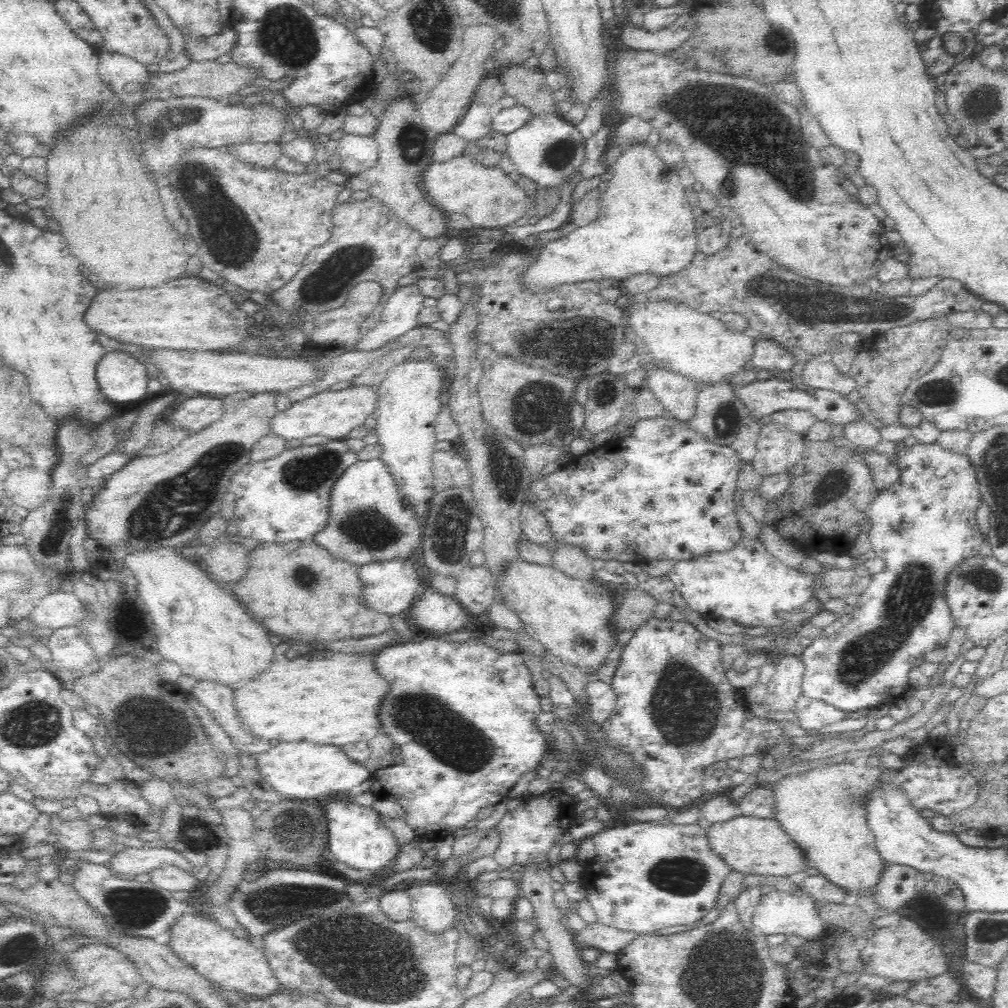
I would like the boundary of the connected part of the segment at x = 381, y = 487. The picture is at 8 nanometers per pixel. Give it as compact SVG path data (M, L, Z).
M359 460L336 482L330 494L330 522L320 534L313 537L312 541L328 550L332 556L361 567L392 559L408 560L415 548L421 544L424 536L423 527L420 519L402 502L402 494L388 466L382 460Z

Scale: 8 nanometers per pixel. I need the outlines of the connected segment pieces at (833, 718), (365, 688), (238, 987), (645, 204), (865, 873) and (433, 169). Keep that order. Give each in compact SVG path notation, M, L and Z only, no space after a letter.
M817 700L812 704L802 704L798 706L799 726L812 733L825 726L830 726L834 722L842 722L850 716L852 712L840 710L831 704L826 704L823 700Z
M280 644L274 648L274 662L268 672L260 674L254 682L244 684L236 690L236 700L240 708L240 718L258 738L280 740L280 742L298 742L310 740L314 744L334 744L346 746L354 742L370 743L370 740L380 732L378 710L382 706L384 696L390 690L390 684L378 674L372 656L362 654L340 654L332 650L324 650L322 654L314 654L312 658L296 658L286 660L284 652L288 644Z
M184 913L172 926L168 944L184 963L227 992L239 993L248 999L268 998L279 993L279 981L263 952L254 948L247 938L237 938L232 930L222 928L216 922L212 917L204 920Z
M645 143L641 145L634 145L633 147L628 147L622 154L620 158L615 162L613 170L610 171L606 182L602 186L603 193L600 201L600 211L598 216L594 221L587 227L586 230L576 229L573 232L568 233L567 235L562 235L556 240L546 240L540 249L540 254L538 260L527 268L527 271L523 274L521 282L530 292L540 292L540 290L548 290L550 286L558 286L558 284L574 284L575 282L584 282L584 281L599 281L606 280L606 278L613 278L617 283L621 282L624 278L648 273L653 274L659 277L670 276L673 274L678 274L681 270L684 270L686 267L692 264L692 260L696 258L698 254L698 249L696 248L696 240L699 235L699 221L692 215L691 206L688 204L688 199L685 195L685 186L682 186L680 182L677 169L673 165L667 165L658 159L652 151L652 147L646 146Z
M862 762L837 763L789 775L771 787L775 798L775 819L805 854L808 865L842 887L846 895L872 897L886 863L881 859L866 822L866 796L882 769Z
M460 155L445 163L431 163L423 174L421 179L424 182L422 185L427 199L445 214L458 213L468 217L477 230L482 228L503 229L514 224L525 214L533 212L533 204L529 196L513 181L511 175L506 174L506 171L499 166L486 168L478 159Z

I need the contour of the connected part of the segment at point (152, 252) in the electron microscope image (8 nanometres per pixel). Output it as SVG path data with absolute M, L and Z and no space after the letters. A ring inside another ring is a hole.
M92 120L66 132L64 136L60 135L47 158L47 177L45 196L49 200L48 208L52 218L60 226L59 233L66 238L70 254L74 254L78 264L96 274L100 282L116 284L116 278L120 278L120 284L140 290L158 288L186 274L186 239L175 232L174 226L164 214L158 188L142 170L138 155L130 148L124 130L106 128L104 120Z

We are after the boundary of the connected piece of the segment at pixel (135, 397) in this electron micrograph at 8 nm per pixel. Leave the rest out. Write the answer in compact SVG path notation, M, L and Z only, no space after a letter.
M108 351L97 364L96 371L97 383L99 384L102 394L112 403L140 404L150 398L150 394L146 389L148 386L148 376L146 375L146 367L132 354L126 351Z

